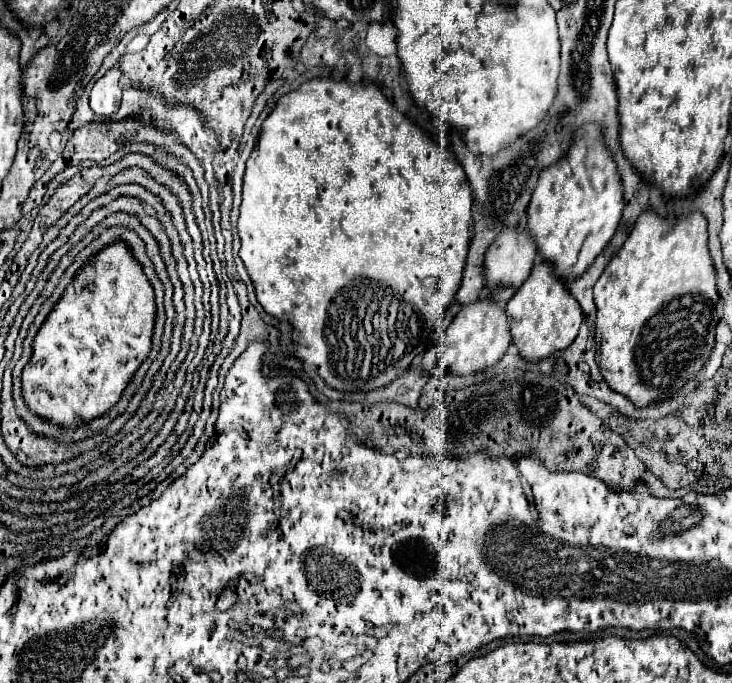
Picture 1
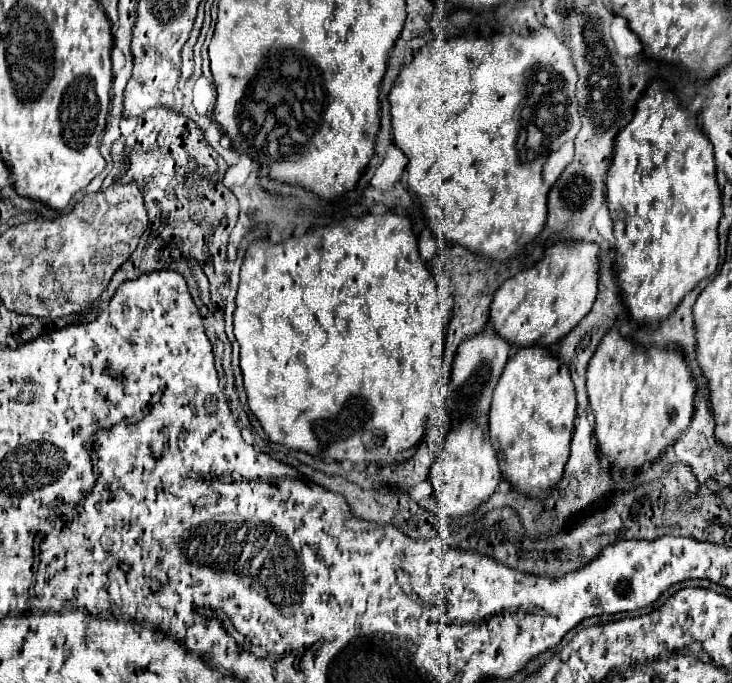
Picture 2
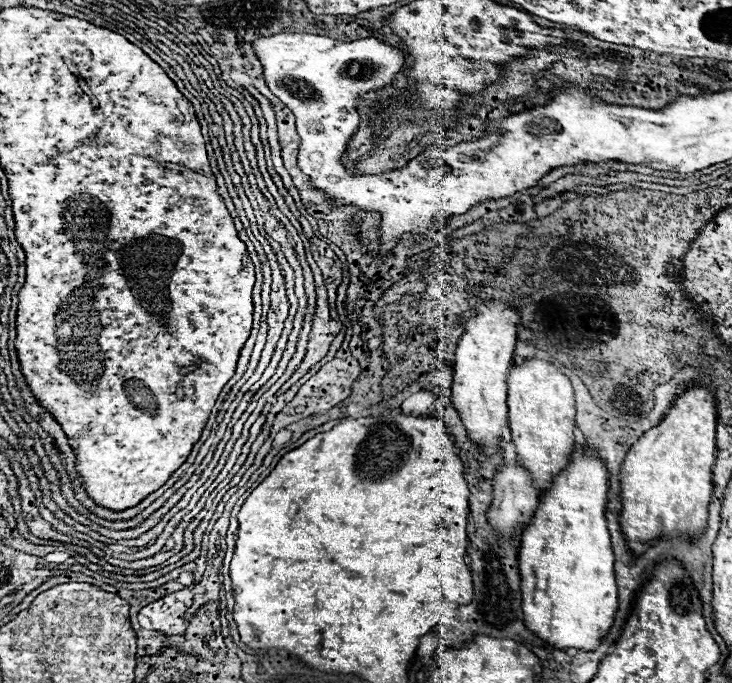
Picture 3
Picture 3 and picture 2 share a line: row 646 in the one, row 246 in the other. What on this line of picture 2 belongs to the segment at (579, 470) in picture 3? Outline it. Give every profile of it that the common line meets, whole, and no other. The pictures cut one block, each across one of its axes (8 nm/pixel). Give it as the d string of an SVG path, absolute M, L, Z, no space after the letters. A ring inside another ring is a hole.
M560 242L528 270L508 278L490 304L490 322L498 336L516 346L550 346L564 338L592 308L598 292L598 246Z

